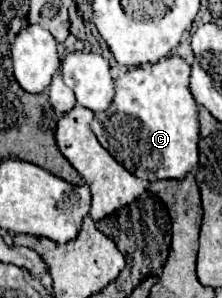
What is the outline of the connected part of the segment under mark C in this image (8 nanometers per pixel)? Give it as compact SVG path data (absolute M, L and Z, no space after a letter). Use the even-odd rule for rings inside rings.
M164 57L154 65L134 67L116 77L116 97L106 111L94 113L94 121L90 123L96 133L100 145L130 173L146 181L158 179L184 179L198 165L198 105L188 87L190 65L178 57Z

